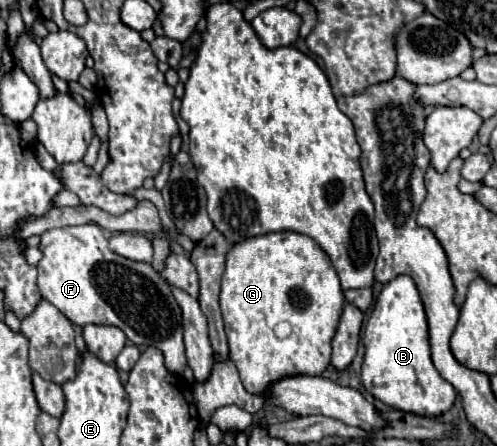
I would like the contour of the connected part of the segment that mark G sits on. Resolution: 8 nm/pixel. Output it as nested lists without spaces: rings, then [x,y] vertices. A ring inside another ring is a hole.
[[[293,231],[267,233],[237,243],[227,253],[227,267],[221,283],[221,311],[229,339],[229,359],[233,359],[243,387],[265,397],[273,383],[293,375],[319,377],[331,361],[331,339],[335,337],[341,309],[345,305],[339,277],[329,265],[321,247],[305,235]]]

